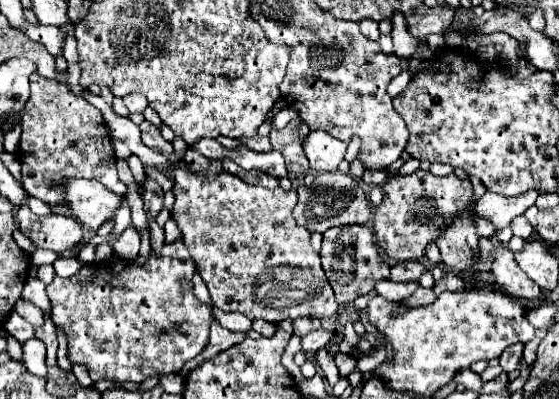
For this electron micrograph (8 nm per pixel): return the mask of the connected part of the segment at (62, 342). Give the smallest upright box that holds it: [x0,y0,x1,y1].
[55,328,71,370]

